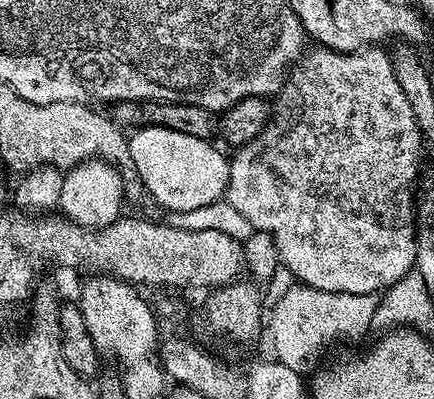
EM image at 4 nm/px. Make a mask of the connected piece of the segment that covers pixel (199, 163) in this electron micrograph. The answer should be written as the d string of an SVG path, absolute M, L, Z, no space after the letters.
M148 126L137 128L128 142L145 194L166 207L167 212L203 208L225 196L230 180L230 160L213 147L215 144L211 140L188 137L188 133L176 133L176 129Z

